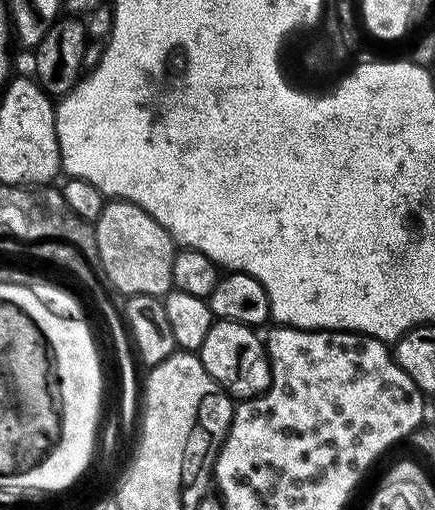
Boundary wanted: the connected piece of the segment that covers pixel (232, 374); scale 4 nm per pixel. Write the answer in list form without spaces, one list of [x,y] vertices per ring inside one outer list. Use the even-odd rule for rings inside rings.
[[[216,320],[209,326],[205,341],[198,351],[202,366],[206,366],[206,370],[224,387],[224,391],[237,401],[261,396],[272,385],[272,364],[260,334],[257,329],[242,322]]]

